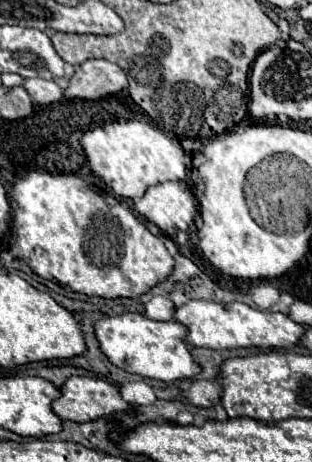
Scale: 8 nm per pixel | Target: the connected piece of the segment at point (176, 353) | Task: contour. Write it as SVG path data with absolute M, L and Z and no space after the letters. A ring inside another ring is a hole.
M123 313L97 321L95 333L109 361L127 369L129 373L157 381L177 381L201 373L201 367L195 363L185 343L187 327L179 321L153 321L141 313Z

